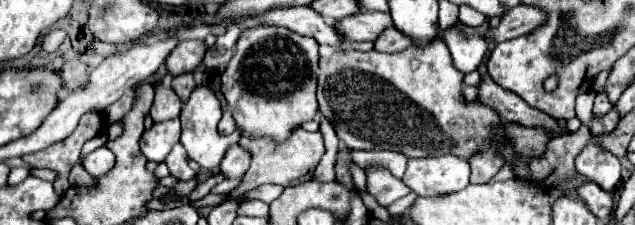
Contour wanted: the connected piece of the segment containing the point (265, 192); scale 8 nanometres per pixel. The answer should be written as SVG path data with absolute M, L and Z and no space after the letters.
M261 185L255 191L251 191L251 195L247 195L247 199L261 199L261 201L273 201L277 199L277 195L283 193L283 189L279 185Z

